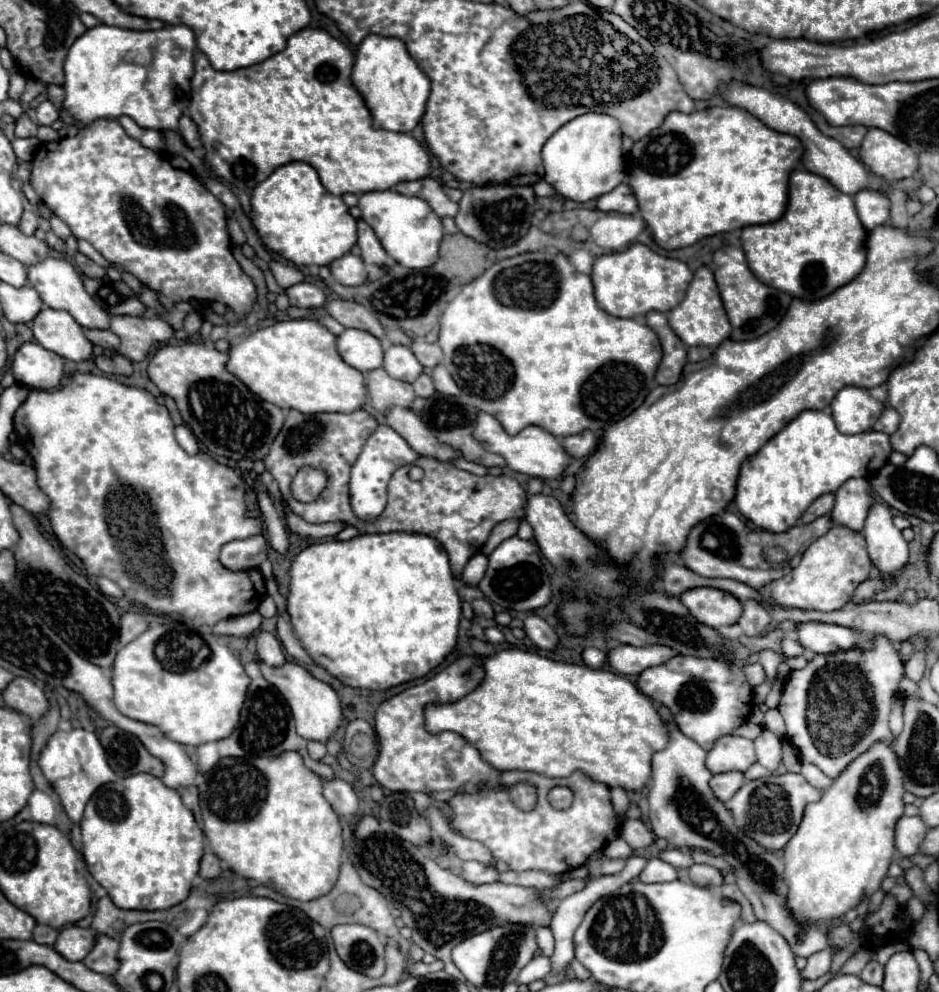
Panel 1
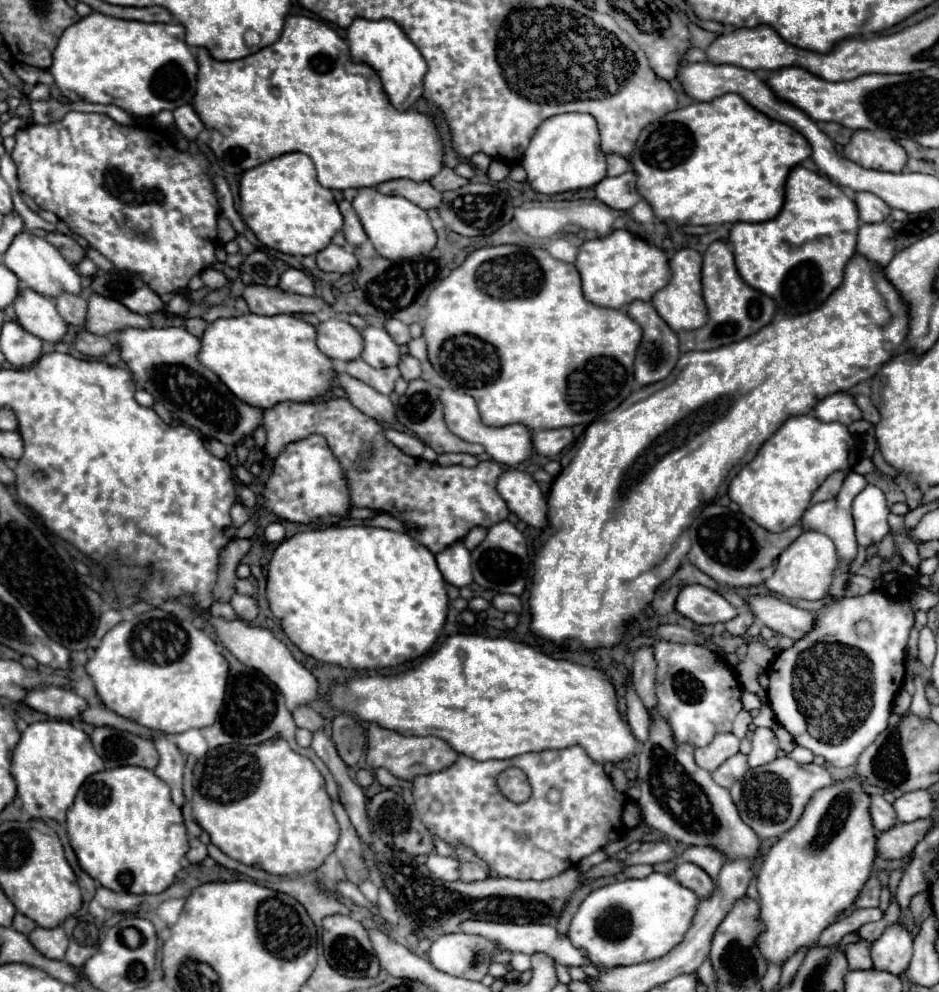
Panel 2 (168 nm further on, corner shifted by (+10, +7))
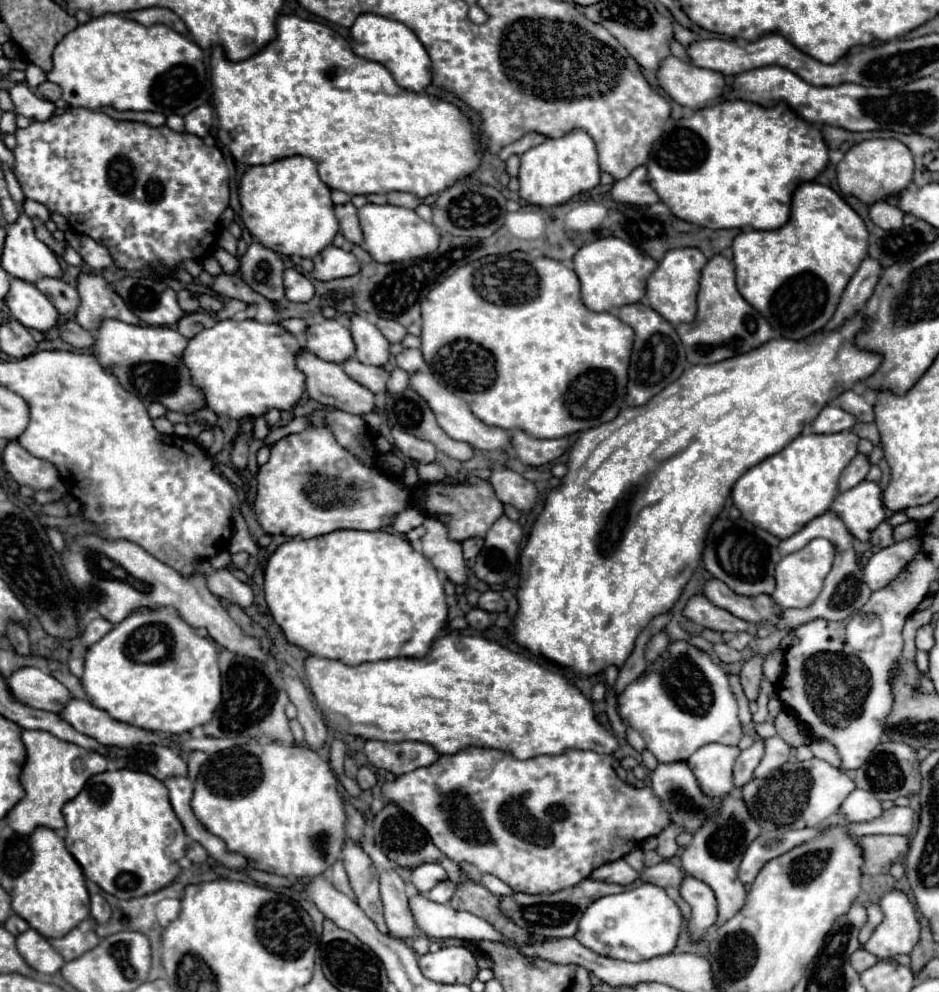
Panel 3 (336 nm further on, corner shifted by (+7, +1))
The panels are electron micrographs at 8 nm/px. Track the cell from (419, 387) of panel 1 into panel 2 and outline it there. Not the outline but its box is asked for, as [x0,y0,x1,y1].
[398,356,420,382]

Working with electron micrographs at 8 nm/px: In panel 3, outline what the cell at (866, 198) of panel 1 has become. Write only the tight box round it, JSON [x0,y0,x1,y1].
[869,202,905,230]

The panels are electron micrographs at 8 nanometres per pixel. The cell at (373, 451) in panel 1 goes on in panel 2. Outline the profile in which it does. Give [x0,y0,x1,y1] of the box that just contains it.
[384,426,426,458]

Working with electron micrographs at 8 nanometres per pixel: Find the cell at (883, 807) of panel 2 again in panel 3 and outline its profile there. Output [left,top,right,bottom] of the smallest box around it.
[839,790,881,822]

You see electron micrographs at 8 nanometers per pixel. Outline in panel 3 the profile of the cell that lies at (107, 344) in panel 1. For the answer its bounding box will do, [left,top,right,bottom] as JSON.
[35,278,79,316]

